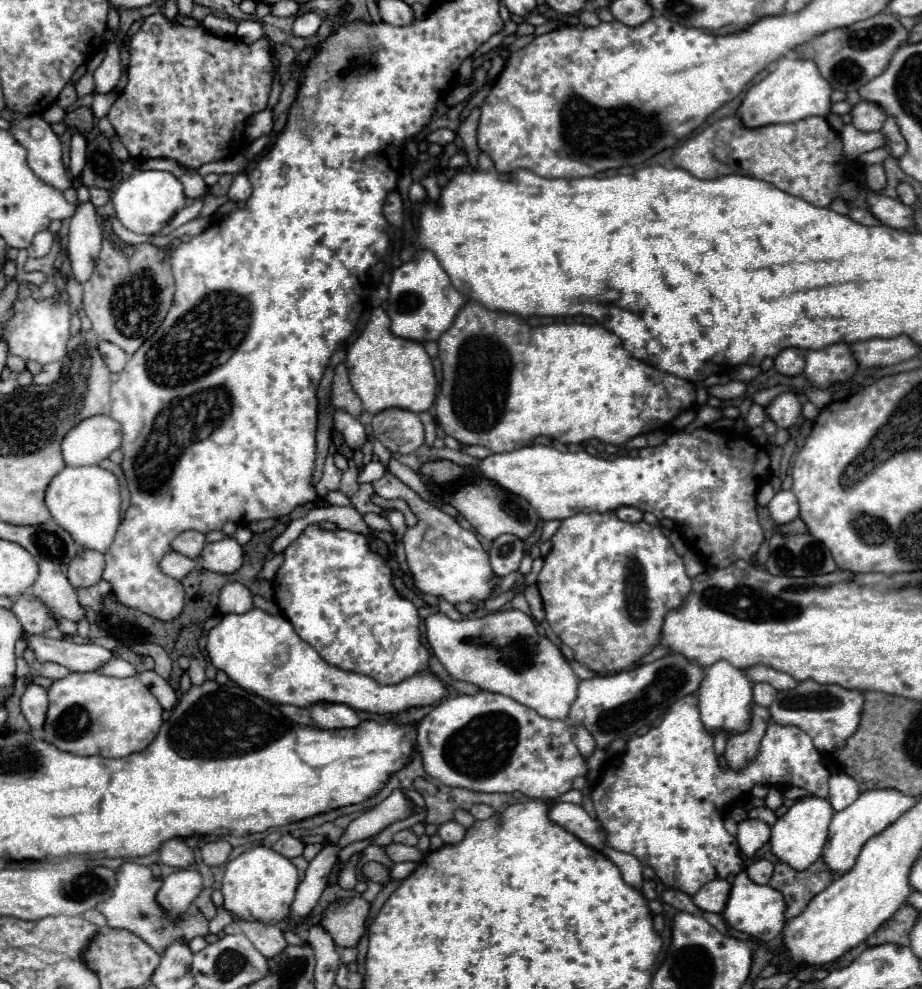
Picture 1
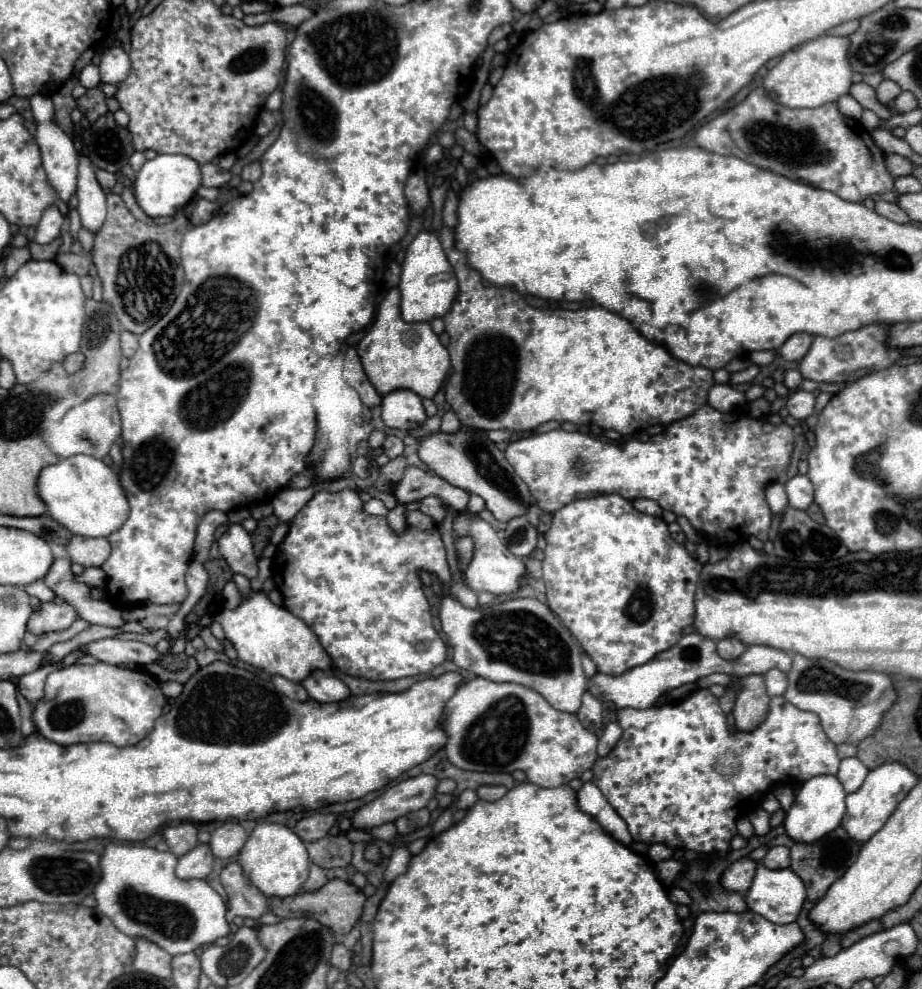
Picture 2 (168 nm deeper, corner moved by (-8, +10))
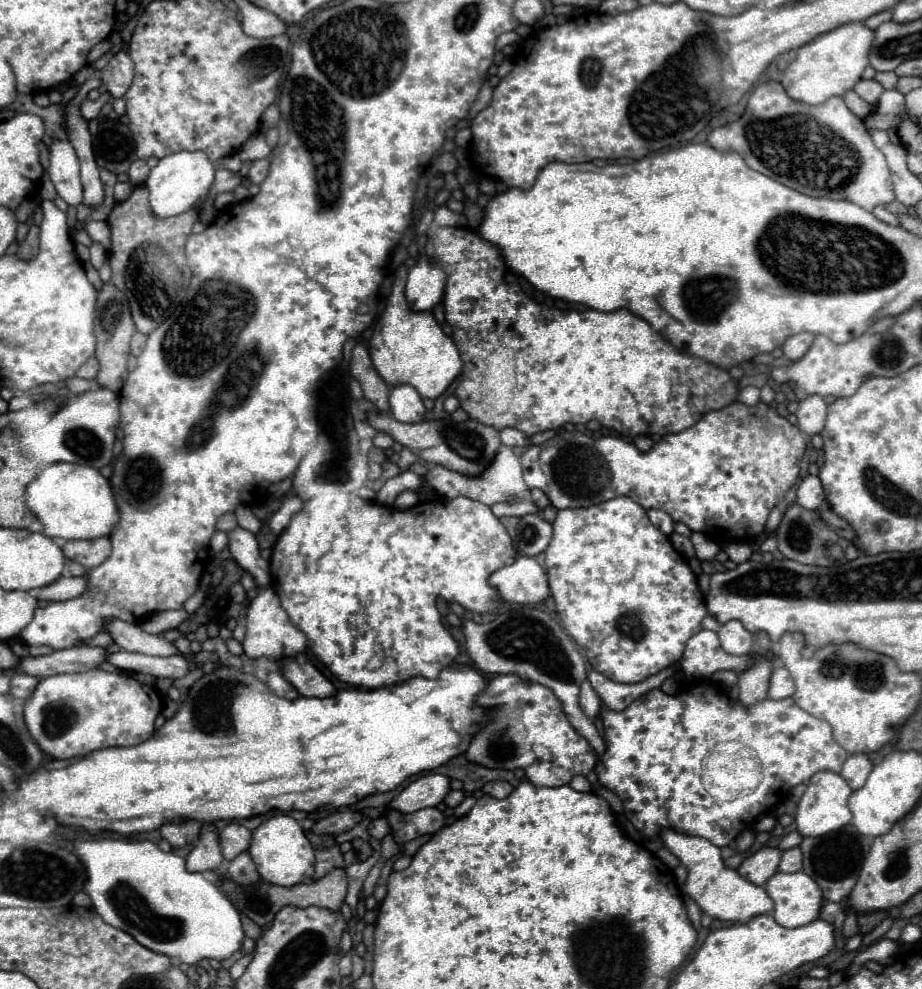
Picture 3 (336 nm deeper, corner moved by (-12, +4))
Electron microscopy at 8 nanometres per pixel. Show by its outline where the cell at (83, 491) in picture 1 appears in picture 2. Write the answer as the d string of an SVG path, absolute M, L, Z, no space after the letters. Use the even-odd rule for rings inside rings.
M77 454L59 460L57 464L45 466L35 482L35 488L39 498L47 506L47 516L51 516L61 526L69 528L71 534L105 538L119 530L119 526L123 526L129 514L127 498L113 468L109 468L103 460L85 454Z

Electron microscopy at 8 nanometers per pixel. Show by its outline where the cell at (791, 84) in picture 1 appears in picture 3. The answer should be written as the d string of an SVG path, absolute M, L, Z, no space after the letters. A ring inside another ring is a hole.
M863 22L845 24L823 36L817 36L813 42L797 50L797 58L781 74L781 84L785 92L795 102L805 102L811 106L823 104L831 96L843 96L845 92L853 90L853 86L861 80L861 74L869 64L867 56L871 42L873 30L869 30Z

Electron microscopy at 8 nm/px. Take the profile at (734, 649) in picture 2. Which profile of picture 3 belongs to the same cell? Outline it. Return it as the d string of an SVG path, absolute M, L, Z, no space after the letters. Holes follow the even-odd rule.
M737 620L723 624L717 634L719 634L719 642L723 644L725 652L741 656L741 654L747 654L753 650L753 634L747 632L743 628L743 624Z

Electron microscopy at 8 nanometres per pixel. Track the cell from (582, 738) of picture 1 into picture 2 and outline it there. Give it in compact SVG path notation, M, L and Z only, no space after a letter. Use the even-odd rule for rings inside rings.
M587 690L583 694L583 704L581 704L579 712L577 712L577 718L581 720L581 724L587 730L595 732L595 730L603 728L603 716L601 714L603 714L603 702Z

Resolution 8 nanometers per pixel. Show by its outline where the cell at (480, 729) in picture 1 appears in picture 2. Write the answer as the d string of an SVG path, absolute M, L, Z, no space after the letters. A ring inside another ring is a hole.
M473 678L471 682L459 686L459 690L455 692L455 696L447 702L445 710L443 710L443 730L447 732L449 740L445 744L445 752L447 752L447 758L451 764L455 764L457 768L463 768L463 770L477 770L477 772L515 772L515 770L523 770L527 774L527 780L537 784L537 786L561 786L567 784L573 780L573 778L581 778L581 774L589 768L593 768L595 764L595 752L597 752L597 736L593 732L589 732L587 728L583 728L583 724L577 720L575 714L567 714L567 712L561 712L561 710L555 710L539 692L527 688L527 686L521 686L521 684L513 684L513 682L493 682L493 680L487 680L487 678Z

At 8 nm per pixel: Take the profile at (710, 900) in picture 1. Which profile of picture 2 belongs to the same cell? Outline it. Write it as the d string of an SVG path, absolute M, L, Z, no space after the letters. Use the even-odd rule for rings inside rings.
M741 858L737 862L733 862L721 876L721 884L727 890L735 890L735 892L745 892L749 890L753 876L757 870L757 862L751 858Z

